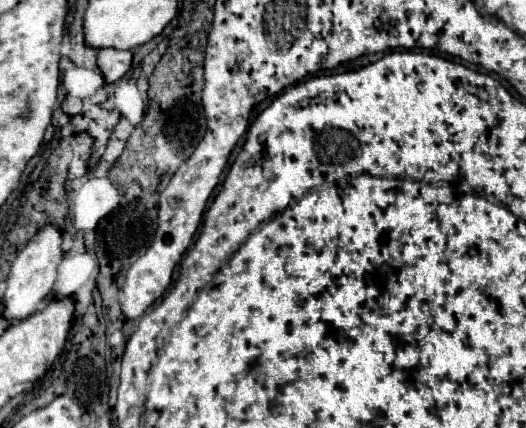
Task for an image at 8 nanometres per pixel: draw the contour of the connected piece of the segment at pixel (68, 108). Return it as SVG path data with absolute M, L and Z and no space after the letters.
M65 96L63 104L61 104L61 110L67 114L67 116L75 116L81 112L81 100L79 98L73 98L73 96Z

